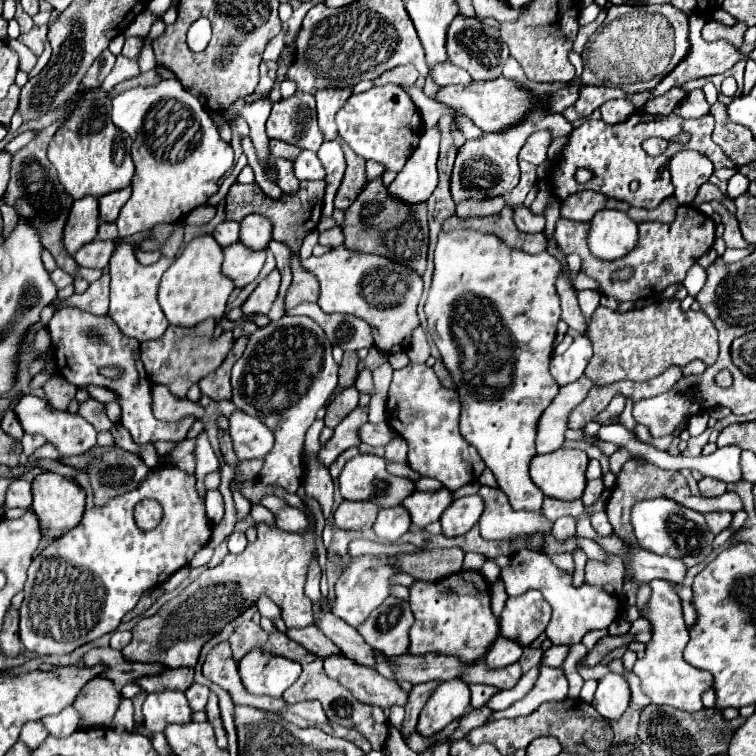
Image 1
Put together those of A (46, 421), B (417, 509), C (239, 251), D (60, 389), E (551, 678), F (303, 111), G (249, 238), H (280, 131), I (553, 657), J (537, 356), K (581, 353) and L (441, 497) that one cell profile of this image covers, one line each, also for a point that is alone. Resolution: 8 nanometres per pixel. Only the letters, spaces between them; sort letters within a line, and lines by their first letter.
A
B L
C
D
E
F H
G
I
J
K

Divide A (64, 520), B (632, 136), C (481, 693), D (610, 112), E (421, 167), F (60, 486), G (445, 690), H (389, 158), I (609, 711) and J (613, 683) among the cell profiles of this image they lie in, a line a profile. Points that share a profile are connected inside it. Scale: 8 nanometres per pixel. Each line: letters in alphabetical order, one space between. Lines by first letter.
A F
B
C
D
E
G
H
I J

